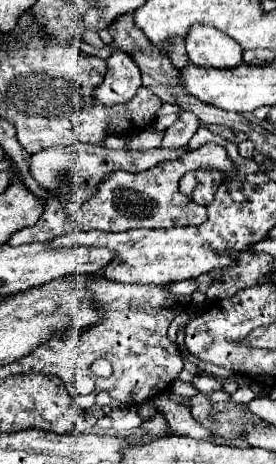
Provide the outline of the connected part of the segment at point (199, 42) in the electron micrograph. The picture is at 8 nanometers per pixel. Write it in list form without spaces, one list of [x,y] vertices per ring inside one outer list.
[[[192,27],[186,37],[186,53],[198,67],[234,69],[242,63],[242,47],[214,27]]]

